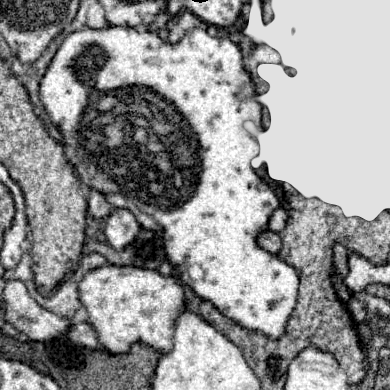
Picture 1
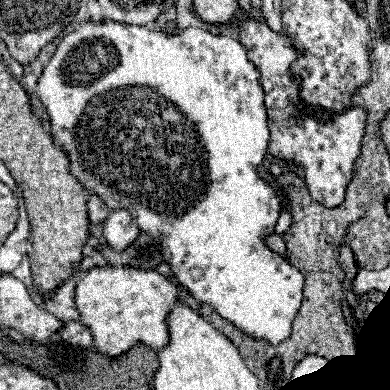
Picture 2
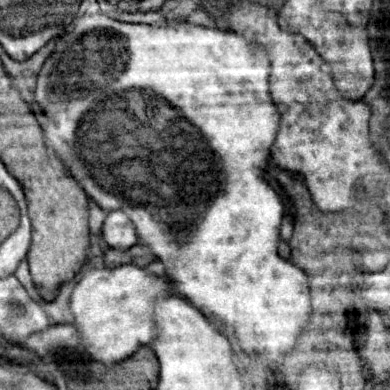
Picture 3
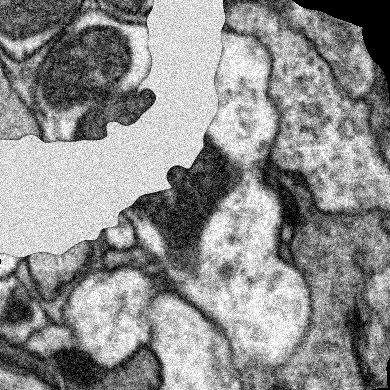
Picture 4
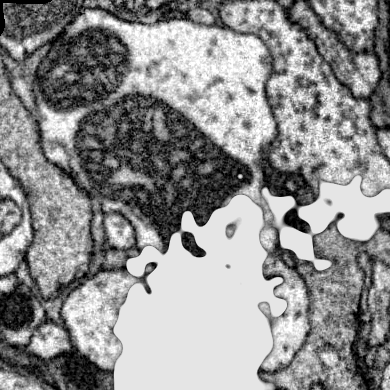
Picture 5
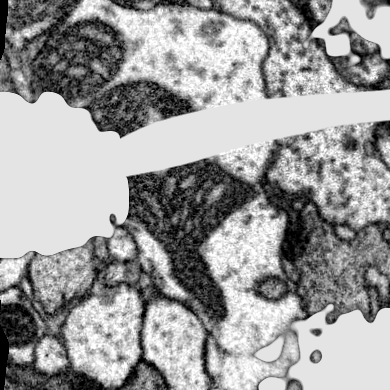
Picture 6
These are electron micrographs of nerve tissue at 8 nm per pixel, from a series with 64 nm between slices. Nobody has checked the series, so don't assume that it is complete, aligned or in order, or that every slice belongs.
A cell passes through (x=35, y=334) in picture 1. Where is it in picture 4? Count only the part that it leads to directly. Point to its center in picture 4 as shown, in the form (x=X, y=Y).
(x=12, y=314)

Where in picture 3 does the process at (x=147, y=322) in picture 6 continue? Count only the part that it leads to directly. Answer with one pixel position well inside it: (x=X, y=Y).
(x=199, y=387)

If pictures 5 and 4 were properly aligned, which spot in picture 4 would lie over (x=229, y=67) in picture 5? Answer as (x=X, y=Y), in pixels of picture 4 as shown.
(x=229, y=67)

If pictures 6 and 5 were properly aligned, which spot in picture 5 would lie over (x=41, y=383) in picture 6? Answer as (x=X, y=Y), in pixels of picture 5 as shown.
(x=39, y=368)

